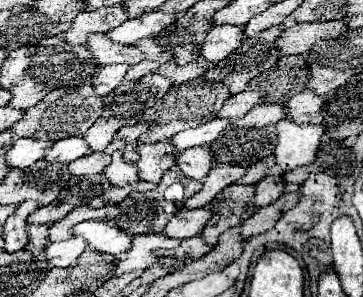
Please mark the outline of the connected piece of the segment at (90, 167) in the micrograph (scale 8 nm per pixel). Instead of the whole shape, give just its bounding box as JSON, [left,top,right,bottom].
[67,137,125,175]

